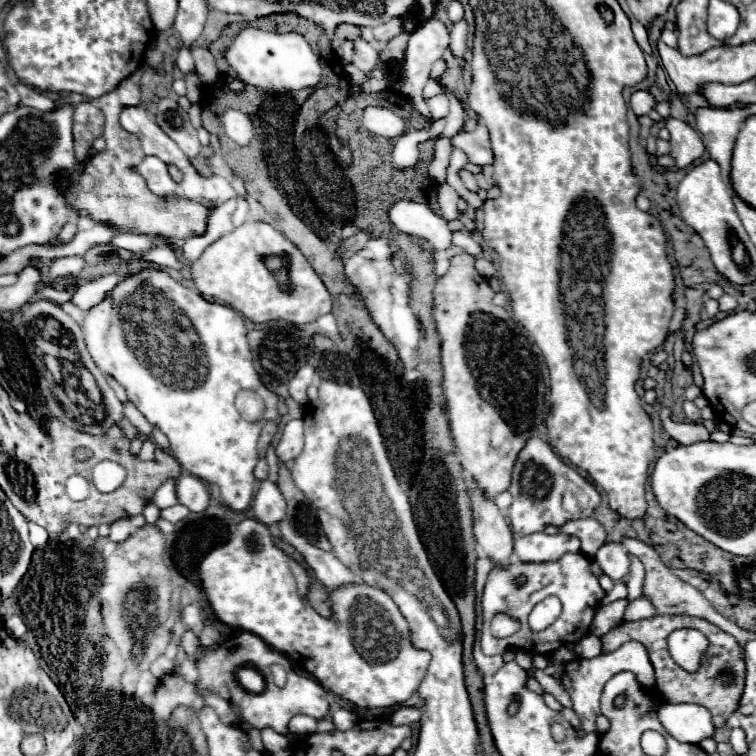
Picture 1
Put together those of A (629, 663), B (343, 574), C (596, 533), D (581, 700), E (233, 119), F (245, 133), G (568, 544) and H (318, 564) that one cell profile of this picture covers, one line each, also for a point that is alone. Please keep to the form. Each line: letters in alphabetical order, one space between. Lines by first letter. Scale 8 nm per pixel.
A D
B H
C
E F
G

